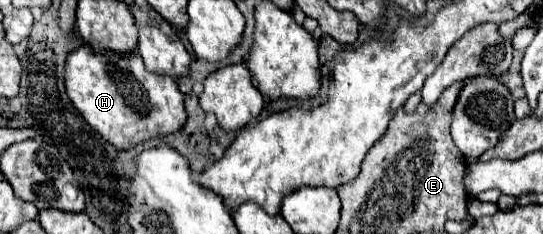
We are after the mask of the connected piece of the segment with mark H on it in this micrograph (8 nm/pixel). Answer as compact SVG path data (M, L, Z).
M87 43L69 51L65 61L65 89L73 107L87 123L117 149L129 149L141 141L175 133L183 127L187 113L175 79L145 69L137 53L95 53Z

